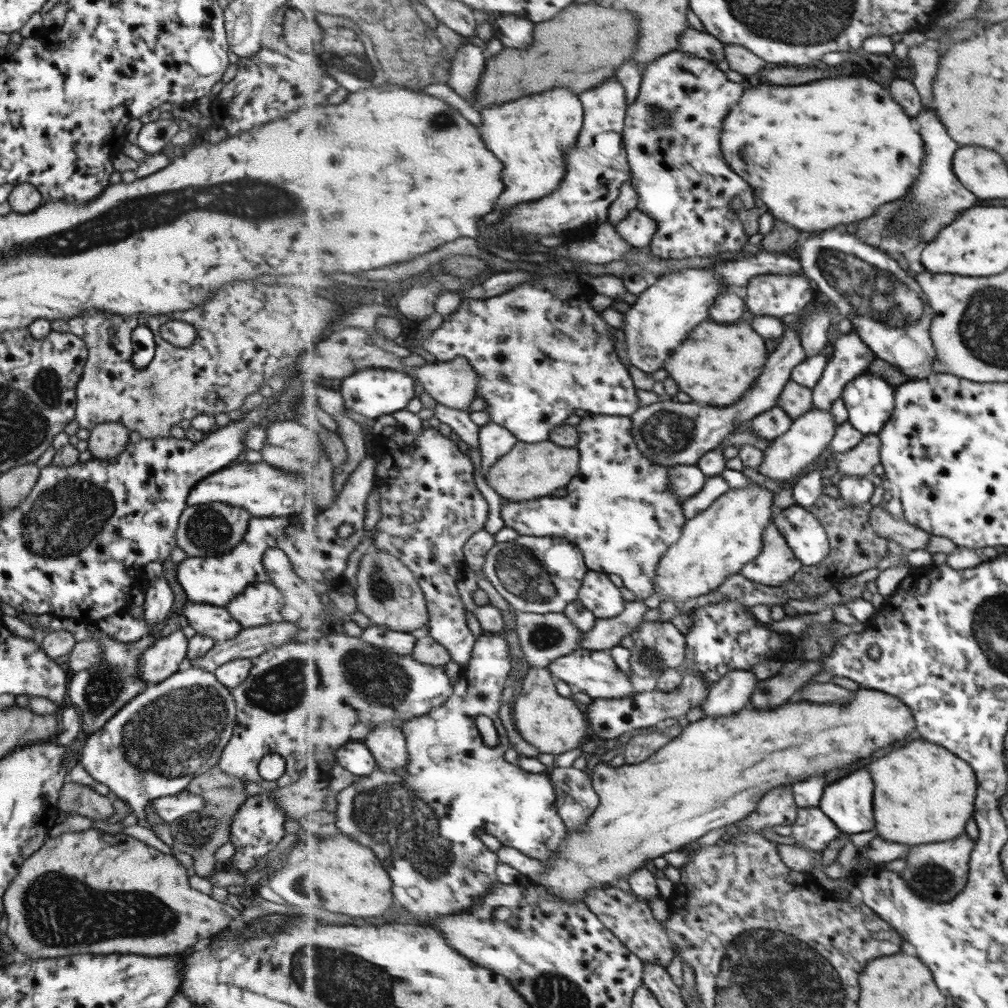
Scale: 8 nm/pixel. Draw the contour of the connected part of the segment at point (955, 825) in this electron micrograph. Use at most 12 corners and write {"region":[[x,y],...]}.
{"region":[[928,739],[869,770],[889,842],[965,834],[969,762]]}

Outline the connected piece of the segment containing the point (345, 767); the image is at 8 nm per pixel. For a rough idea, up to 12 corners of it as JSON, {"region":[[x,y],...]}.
{"region":[[361,740],[337,752],[341,779],[369,776],[376,758]]}

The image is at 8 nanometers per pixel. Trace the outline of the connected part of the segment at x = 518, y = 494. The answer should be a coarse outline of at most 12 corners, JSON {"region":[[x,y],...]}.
{"region":[[518,442],[484,477],[525,502],[567,488],[580,451]]}

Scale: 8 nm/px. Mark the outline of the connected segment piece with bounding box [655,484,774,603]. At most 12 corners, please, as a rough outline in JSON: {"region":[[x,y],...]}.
{"region":[[731,489],[661,559],[661,602],[721,588],[764,550],[773,492]]}

